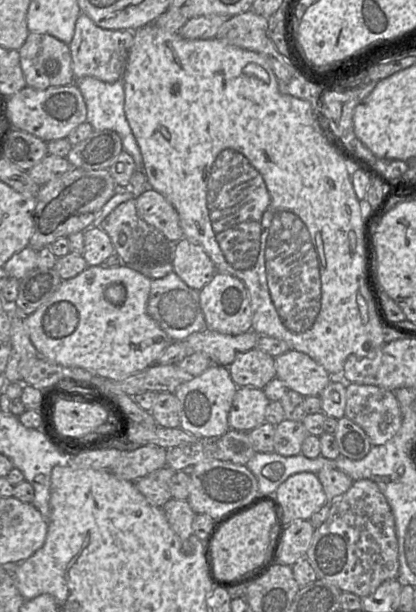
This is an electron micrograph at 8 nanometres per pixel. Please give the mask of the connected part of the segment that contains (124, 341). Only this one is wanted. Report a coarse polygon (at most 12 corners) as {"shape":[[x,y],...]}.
{"shape":[[88,266],[24,318],[39,355],[112,380],[171,339],[151,279]]}

